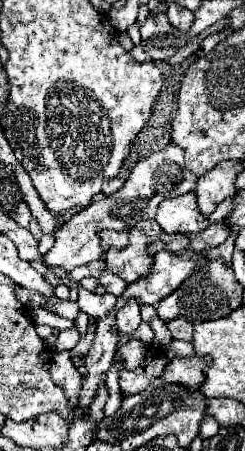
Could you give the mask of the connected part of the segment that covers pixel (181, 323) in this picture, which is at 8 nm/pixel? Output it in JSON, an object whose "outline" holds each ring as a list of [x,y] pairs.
{"outline":[[[175,318],[167,322],[167,328],[175,340],[187,340],[191,342],[193,338],[193,324],[187,318]]]}

